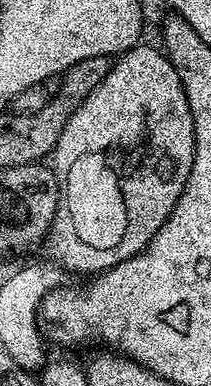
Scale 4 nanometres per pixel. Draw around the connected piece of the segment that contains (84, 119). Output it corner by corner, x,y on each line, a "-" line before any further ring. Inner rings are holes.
141,43
119,54
102,83
70,115
56,144
54,172
60,185
60,202
46,246
53,257
49,258
72,273
103,273
142,252
158,235
186,187
194,163
194,119
174,63
167,53
156,49

